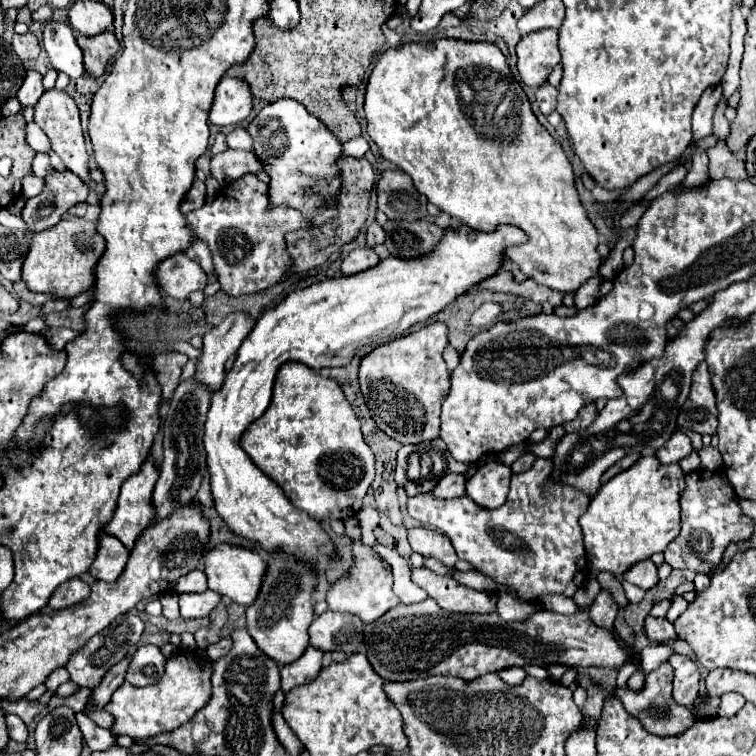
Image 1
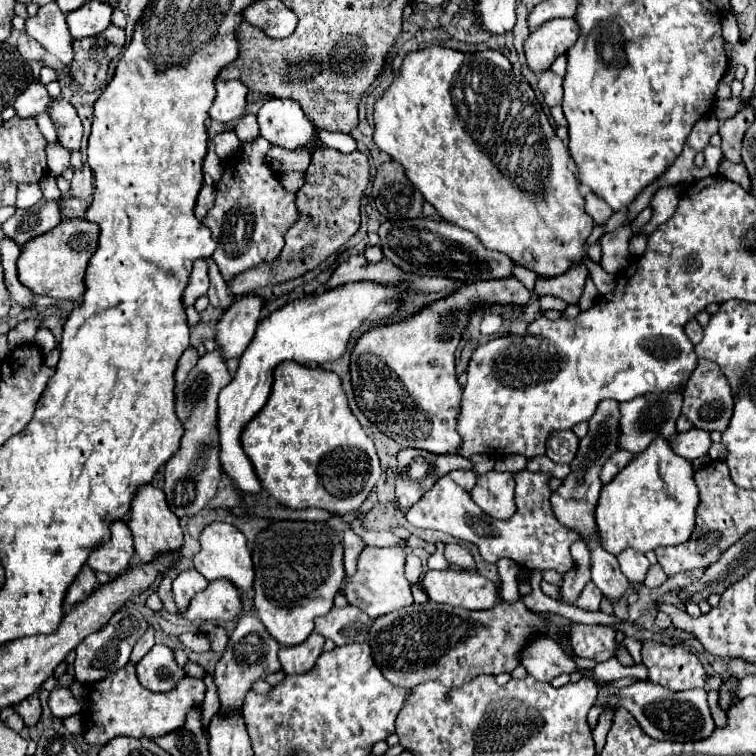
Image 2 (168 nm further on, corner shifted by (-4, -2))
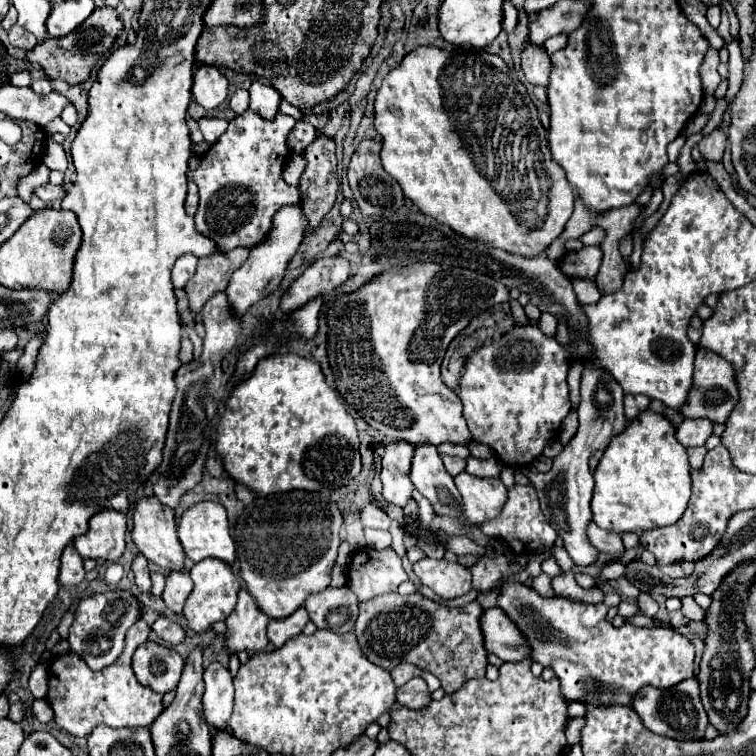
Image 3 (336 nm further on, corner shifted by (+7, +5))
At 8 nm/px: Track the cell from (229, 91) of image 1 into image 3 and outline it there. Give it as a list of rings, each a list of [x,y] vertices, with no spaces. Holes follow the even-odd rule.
[[[201,65],[193,75],[193,95],[195,101],[205,109],[215,109],[227,97],[227,79],[219,67]]]

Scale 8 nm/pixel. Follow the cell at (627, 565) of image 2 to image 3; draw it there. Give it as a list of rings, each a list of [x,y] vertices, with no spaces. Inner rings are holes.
[[[593,521],[589,523],[589,529],[587,529],[587,537],[591,541],[591,545],[595,545],[599,551],[605,551],[609,555],[619,555],[623,553],[623,543],[621,543],[621,535],[617,533],[609,533],[601,527],[597,527]]]

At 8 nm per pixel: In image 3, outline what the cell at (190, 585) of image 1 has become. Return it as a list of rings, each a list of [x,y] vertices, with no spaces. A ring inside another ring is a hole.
[[[171,571],[167,575],[167,585],[165,585],[165,591],[161,595],[161,599],[165,601],[165,605],[175,611],[177,615],[183,613],[183,605],[189,597],[193,589],[193,581],[189,577],[189,571]]]

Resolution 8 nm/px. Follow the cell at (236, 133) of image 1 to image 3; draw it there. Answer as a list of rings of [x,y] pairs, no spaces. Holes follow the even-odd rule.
[[[237,89],[237,91],[233,93],[229,105],[231,105],[231,109],[233,109],[237,115],[245,113],[245,111],[249,109],[249,93],[247,93],[247,89]]]

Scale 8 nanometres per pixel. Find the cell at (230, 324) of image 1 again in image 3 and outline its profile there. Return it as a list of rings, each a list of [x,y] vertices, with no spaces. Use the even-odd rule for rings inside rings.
[[[301,201],[297,205],[283,205],[275,217],[273,217],[273,229],[269,231],[269,237],[265,237],[265,241],[261,245],[251,247],[249,259],[245,261],[243,267],[239,267],[229,281],[227,287],[227,295],[229,295],[229,303],[233,305],[235,313],[241,315],[245,313],[247,307],[251,307],[253,303],[257,303],[259,299],[267,297],[271,291],[275,291],[281,283],[281,279],[285,277],[287,265],[293,259],[297,247],[301,245],[301,241],[307,235],[307,217],[303,215],[303,205]]]

